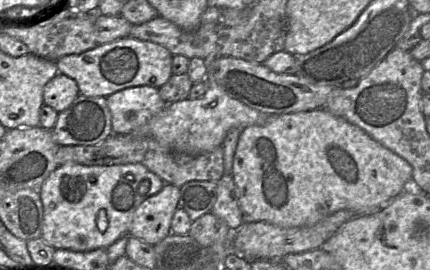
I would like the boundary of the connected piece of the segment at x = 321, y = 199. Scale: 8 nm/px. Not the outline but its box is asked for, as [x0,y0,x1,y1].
[231,109,412,228]

